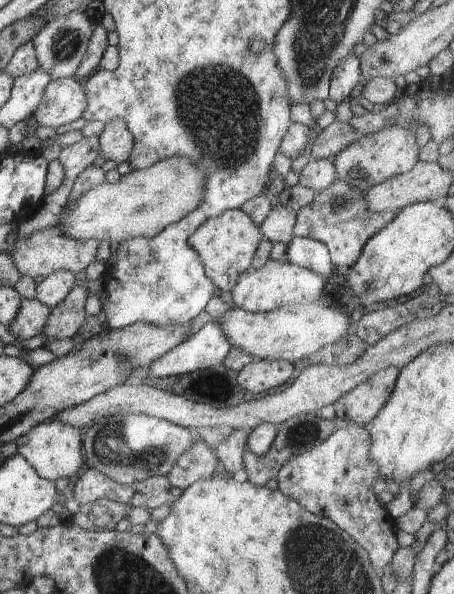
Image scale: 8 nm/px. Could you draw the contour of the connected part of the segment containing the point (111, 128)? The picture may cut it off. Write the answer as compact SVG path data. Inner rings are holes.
M121 119L105 123L98 139L101 154L118 164L127 162L135 144L134 134L127 128L126 122Z

